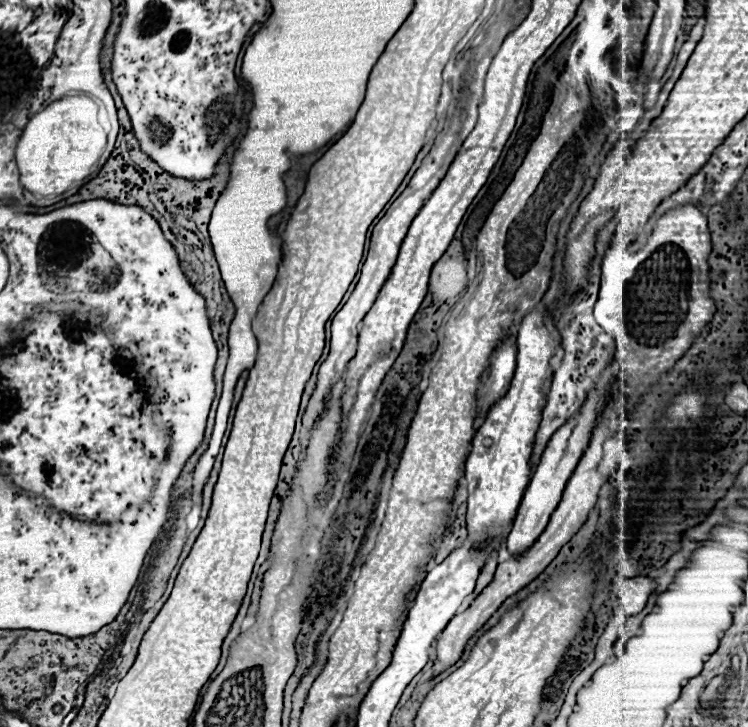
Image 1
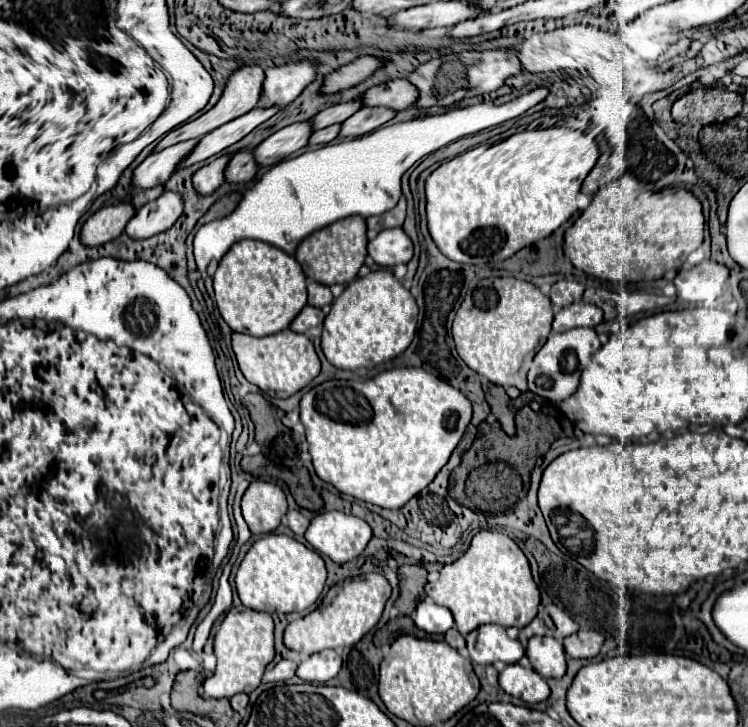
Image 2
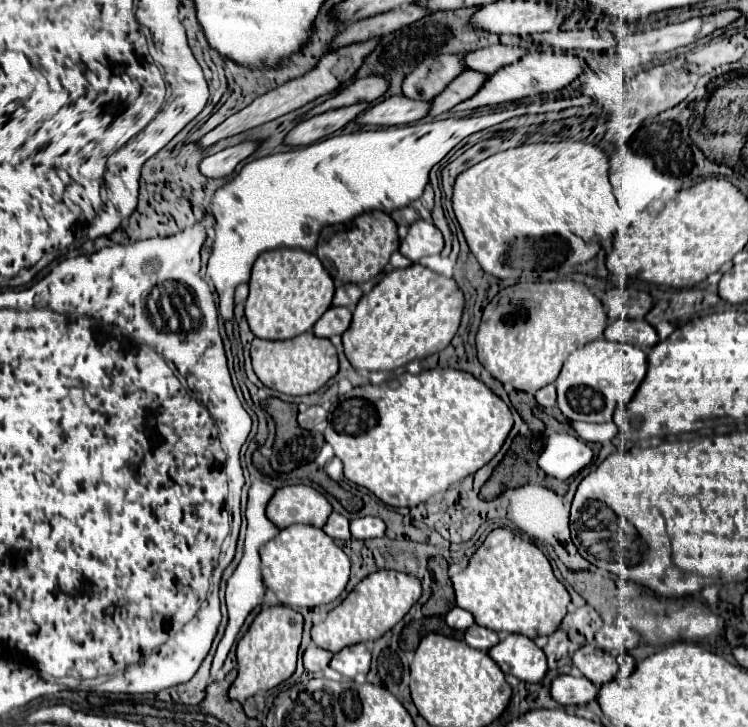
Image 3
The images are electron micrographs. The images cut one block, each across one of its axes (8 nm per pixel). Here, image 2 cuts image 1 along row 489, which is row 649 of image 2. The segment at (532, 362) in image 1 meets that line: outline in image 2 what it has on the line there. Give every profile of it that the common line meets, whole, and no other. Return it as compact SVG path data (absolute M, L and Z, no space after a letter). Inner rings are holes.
M484 624L466 636L470 660L476 664L516 664L524 654L524 646L506 634L506 628Z

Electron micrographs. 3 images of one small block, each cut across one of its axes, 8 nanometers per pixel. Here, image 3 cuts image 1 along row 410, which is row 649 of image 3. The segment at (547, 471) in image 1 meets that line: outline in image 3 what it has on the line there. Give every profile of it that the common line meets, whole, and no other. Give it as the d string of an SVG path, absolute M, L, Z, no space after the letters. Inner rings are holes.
M582 646L572 654L572 664L596 686L614 680L618 676L618 662L610 652L604 652L596 646Z

